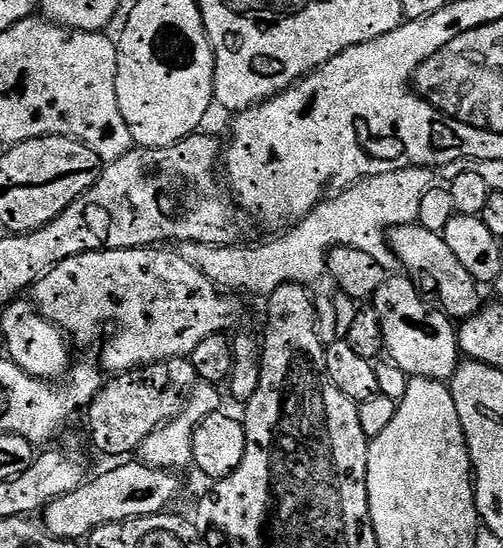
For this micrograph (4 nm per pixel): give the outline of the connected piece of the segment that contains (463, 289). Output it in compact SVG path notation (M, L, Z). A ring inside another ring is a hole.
M399 225L396 229L388 230L388 243L392 246L392 253L397 262L409 269L407 272L421 282L432 281L436 288L436 297L440 300L439 308L456 321L463 321L479 312L483 306L480 299L479 284L473 276L462 266L454 251L446 247L443 236L434 231L426 231L421 225Z

